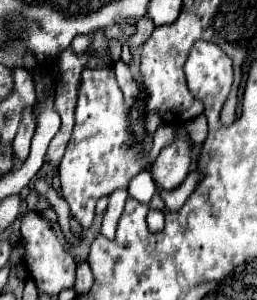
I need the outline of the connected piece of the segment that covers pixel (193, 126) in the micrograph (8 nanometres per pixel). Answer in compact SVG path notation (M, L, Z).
M200 114L198 117L186 123L186 131L193 144L203 144L208 135L208 123L206 116Z

